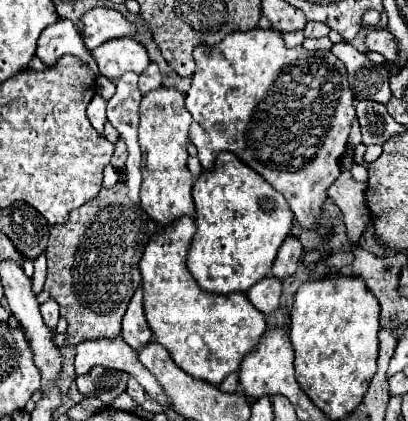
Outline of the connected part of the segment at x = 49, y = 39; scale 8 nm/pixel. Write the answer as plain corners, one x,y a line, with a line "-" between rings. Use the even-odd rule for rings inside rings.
58,19
54,25
50,25
48,29
42,31
42,35
38,39
38,47
36,47
36,57
46,67
52,67
66,53
80,57
82,61
86,61
90,65
94,75
100,75
98,65
94,63
88,49
84,49
84,43
80,41
76,25
68,19

